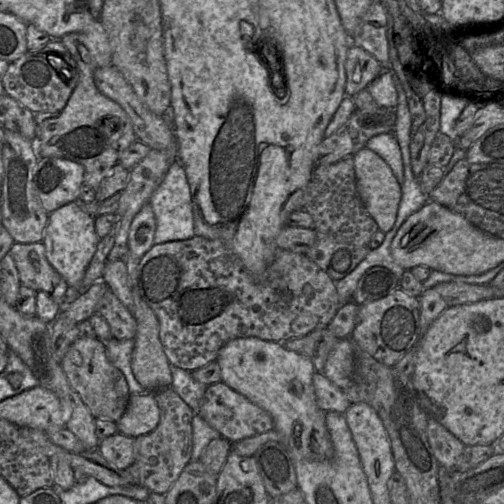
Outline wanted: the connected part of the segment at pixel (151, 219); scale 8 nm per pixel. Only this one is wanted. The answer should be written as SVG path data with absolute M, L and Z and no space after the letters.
M150 202L134 217L128 236L128 251L139 259L154 245L157 221Z

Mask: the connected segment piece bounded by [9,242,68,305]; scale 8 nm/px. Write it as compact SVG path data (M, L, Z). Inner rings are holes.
M14 242L9 254L15 261L22 285L36 292L45 291L59 305L63 303L68 291L67 282L48 262L42 242Z

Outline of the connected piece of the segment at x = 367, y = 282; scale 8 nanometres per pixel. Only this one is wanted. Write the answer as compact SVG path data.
M374 266L368 269L358 281L352 301L361 305L378 300L399 286L399 281L393 272L382 266Z

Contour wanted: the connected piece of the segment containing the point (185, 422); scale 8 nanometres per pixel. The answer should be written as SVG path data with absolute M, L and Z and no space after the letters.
M171 387L150 393L154 394L159 407L160 421L151 433L134 438L134 463L139 468L140 485L165 495L191 461L195 413Z

